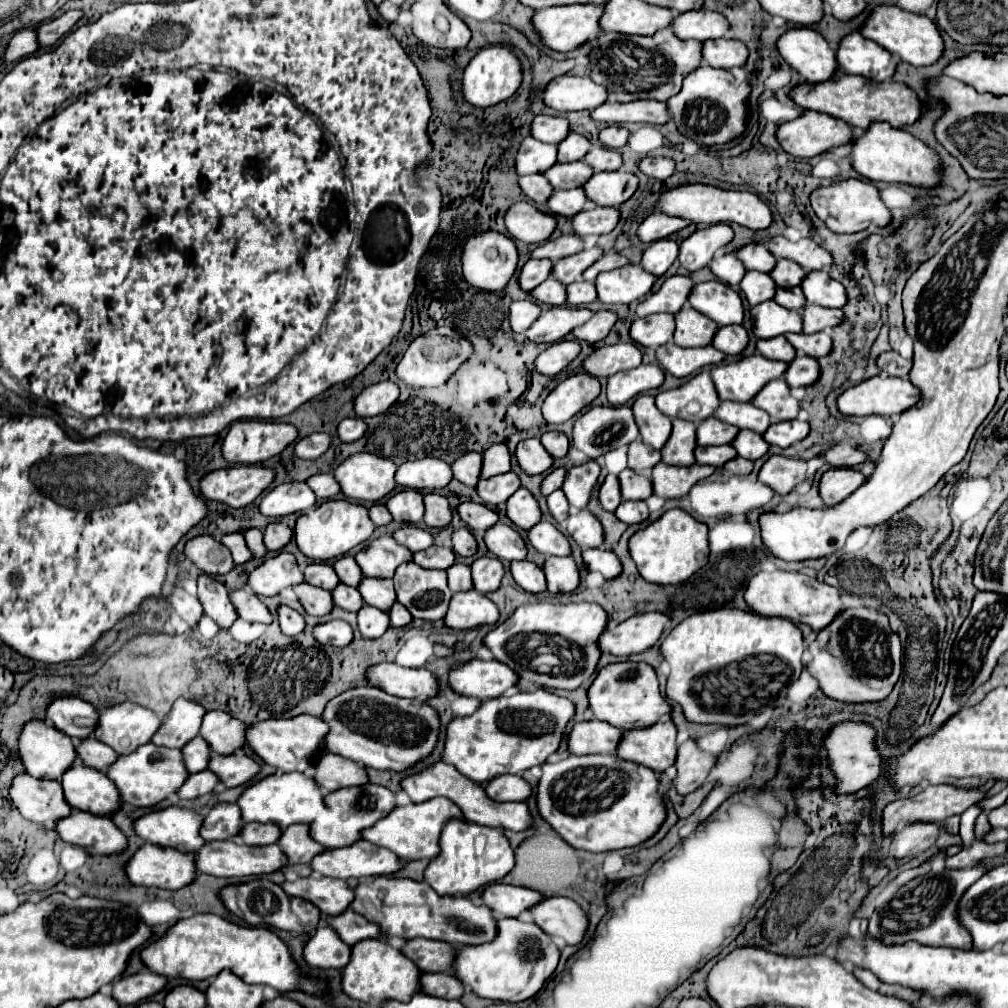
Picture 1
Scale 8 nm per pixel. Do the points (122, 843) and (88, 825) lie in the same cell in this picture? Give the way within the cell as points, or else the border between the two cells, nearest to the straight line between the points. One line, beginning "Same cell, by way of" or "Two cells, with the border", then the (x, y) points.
Same cell, by way of (110, 830)

